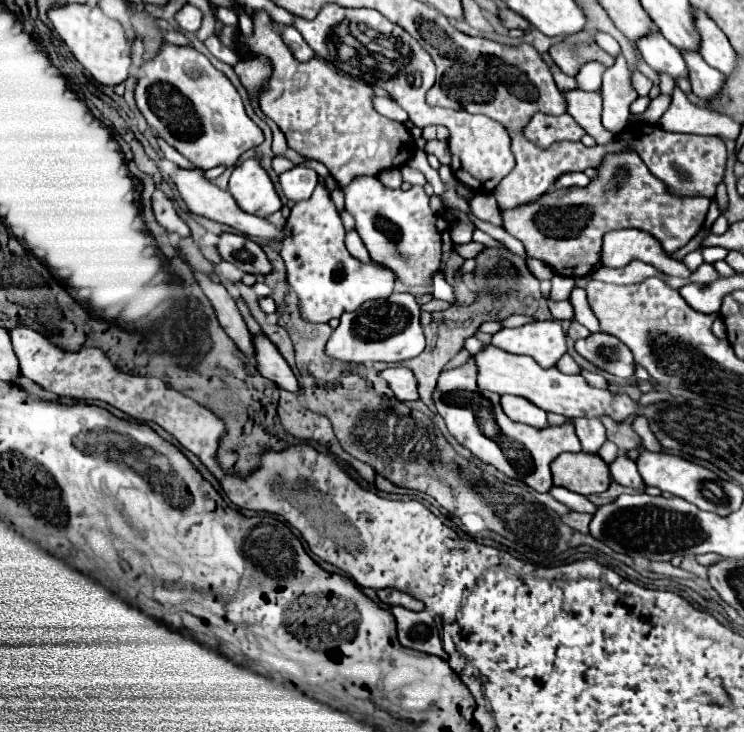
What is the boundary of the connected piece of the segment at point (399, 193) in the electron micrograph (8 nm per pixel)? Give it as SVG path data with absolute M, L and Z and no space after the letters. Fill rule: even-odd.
M374 176L352 178L348 186L340 186L346 198L346 210L356 220L356 232L366 244L372 260L380 262L384 268L392 270L406 286L428 284L430 274L444 272L452 284L458 266L464 262L454 252L454 242L450 238L450 224L444 216L436 216L430 210L428 196L424 188L412 186L410 190L386 188Z

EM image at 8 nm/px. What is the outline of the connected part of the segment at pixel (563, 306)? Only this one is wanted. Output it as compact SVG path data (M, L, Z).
M546 298L548 307L550 309L551 314L556 319L572 319L574 317L574 309L569 300L554 302L548 298Z

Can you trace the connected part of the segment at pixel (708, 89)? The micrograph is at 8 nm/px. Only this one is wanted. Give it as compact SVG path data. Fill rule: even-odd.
M682 52L684 60L688 64L688 72L690 72L690 84L692 84L692 92L702 98L706 104L710 104L724 88L726 76L720 74L718 70L712 70L700 54L694 52Z

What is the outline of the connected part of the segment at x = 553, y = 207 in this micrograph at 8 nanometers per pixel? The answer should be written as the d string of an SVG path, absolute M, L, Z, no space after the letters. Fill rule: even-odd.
M620 150L620 152L606 154L604 162L596 168L596 172L598 172L598 176L594 180L590 180L590 184L584 188L572 186L572 188L554 190L550 194L544 194L542 198L538 198L532 204L522 204L518 208L502 212L504 228L524 244L526 256L544 260L548 266L554 268L554 272L558 272L562 276L576 278L576 276L590 274L590 270L594 270L600 264L602 236L610 230L616 230L616 228L646 230L662 242L662 248L668 254L674 254L678 248L686 246L690 242L690 238L702 228L710 200L700 198L700 196L678 198L676 194L672 194L668 190L668 186L664 186L664 182L660 182L656 176L652 176L652 172L644 166L642 158L634 150Z

